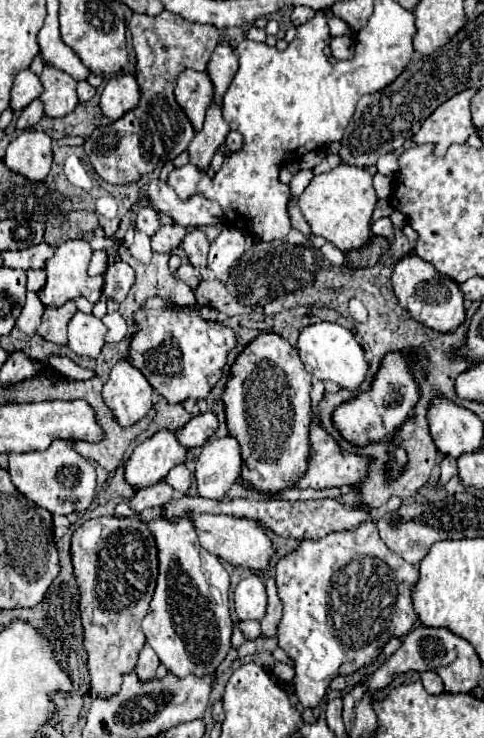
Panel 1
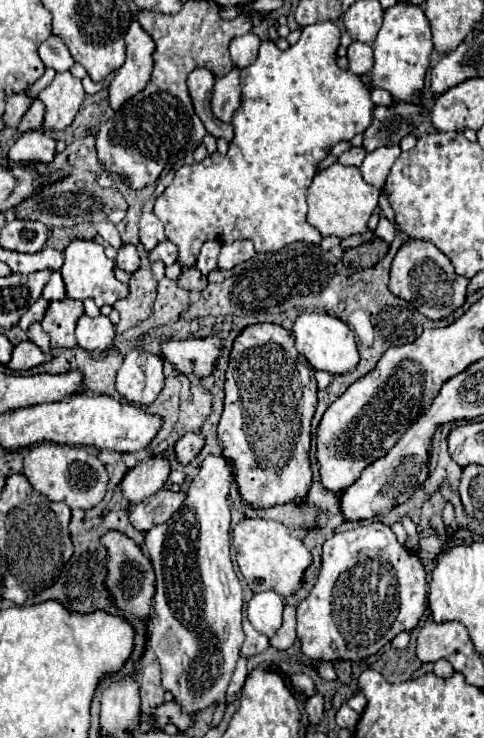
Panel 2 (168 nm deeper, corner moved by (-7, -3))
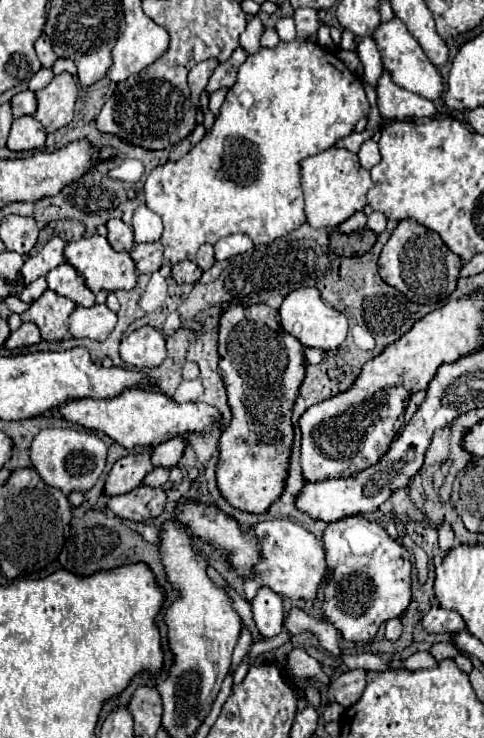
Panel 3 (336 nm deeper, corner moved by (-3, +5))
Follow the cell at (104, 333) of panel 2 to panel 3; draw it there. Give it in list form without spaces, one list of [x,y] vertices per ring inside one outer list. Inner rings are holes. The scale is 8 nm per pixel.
[[[95,304],[91,308],[77,306],[69,316],[69,332],[73,338],[89,338],[103,342],[115,328],[117,314],[105,304]]]

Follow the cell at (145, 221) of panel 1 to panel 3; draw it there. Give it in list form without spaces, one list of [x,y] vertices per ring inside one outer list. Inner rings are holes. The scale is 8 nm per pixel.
[[[141,204],[135,214],[133,214],[133,232],[135,232],[135,242],[155,242],[161,238],[163,232],[163,222],[161,216],[149,210],[145,204]]]

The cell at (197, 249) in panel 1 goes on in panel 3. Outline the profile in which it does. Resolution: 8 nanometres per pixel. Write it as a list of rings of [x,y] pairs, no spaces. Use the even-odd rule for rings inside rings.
[[[203,244],[197,252],[197,266],[201,270],[209,270],[213,264],[215,264],[215,258],[213,258],[213,246],[211,244]]]

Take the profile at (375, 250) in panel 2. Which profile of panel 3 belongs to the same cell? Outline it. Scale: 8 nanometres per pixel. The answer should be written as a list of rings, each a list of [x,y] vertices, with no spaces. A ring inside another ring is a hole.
[[[363,228],[361,232],[353,232],[353,234],[341,234],[341,232],[333,230],[329,240],[331,240],[329,248],[335,254],[353,258],[353,256],[367,254],[373,248],[373,244],[377,242],[377,234],[371,232],[369,228]]]

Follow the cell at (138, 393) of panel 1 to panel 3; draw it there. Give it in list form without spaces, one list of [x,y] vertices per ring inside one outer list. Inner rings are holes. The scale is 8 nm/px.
[[[143,326],[121,340],[119,354],[133,368],[157,368],[165,360],[165,340],[159,330]]]

